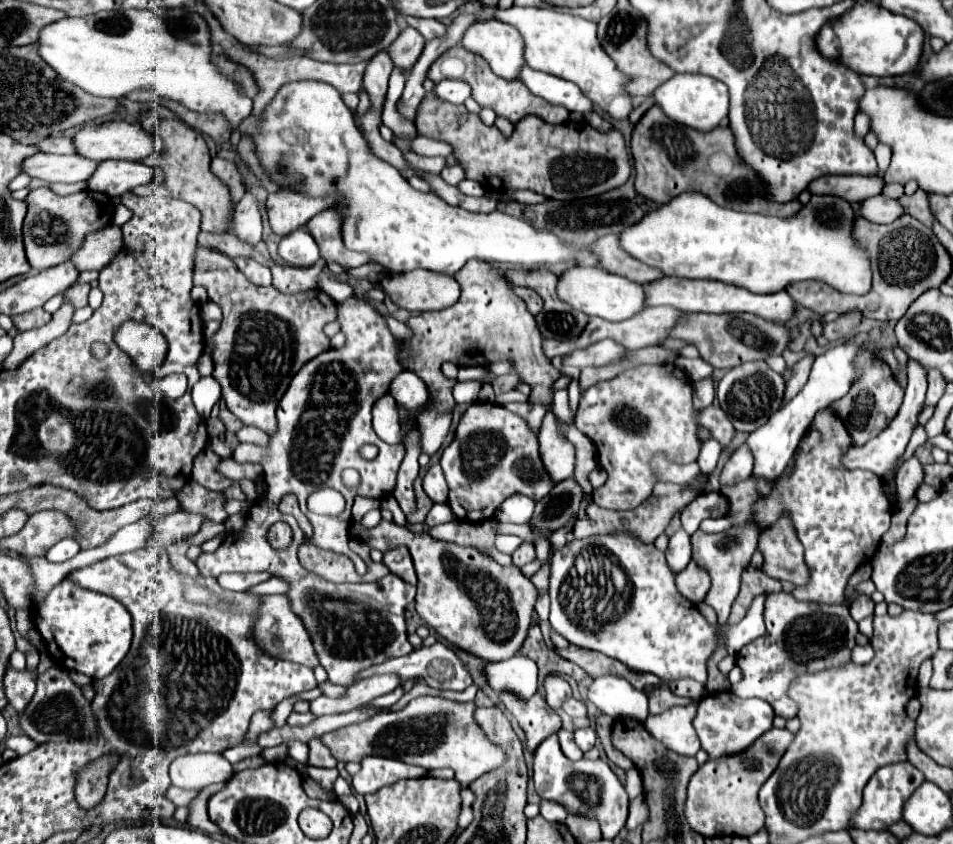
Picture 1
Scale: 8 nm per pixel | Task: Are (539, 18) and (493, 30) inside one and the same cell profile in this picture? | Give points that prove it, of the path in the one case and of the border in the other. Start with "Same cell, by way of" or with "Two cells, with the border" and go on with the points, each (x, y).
Two cells, with the border (494, 18), (513, 25), (513, 27), (519, 30), (519, 33), (521, 33), (525, 40), (525, 61), (527, 65)

